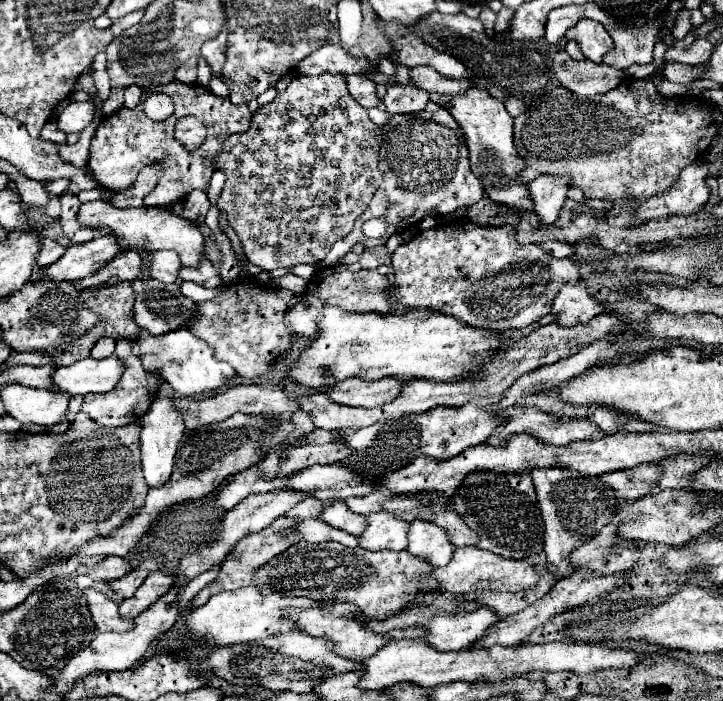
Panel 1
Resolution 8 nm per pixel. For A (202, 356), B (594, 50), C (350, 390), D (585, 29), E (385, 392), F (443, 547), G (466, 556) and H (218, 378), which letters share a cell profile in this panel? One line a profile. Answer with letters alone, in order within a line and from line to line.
A H
B D
C E
F
G

